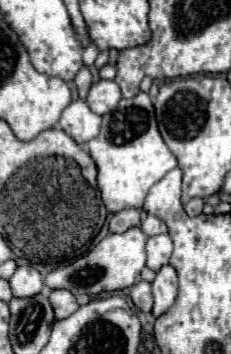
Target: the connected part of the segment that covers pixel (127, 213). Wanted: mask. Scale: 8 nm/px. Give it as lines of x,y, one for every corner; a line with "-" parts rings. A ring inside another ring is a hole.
124,209
120,213
114,213
110,219
110,231
112,233
124,233
132,227
140,225
140,211
138,209

